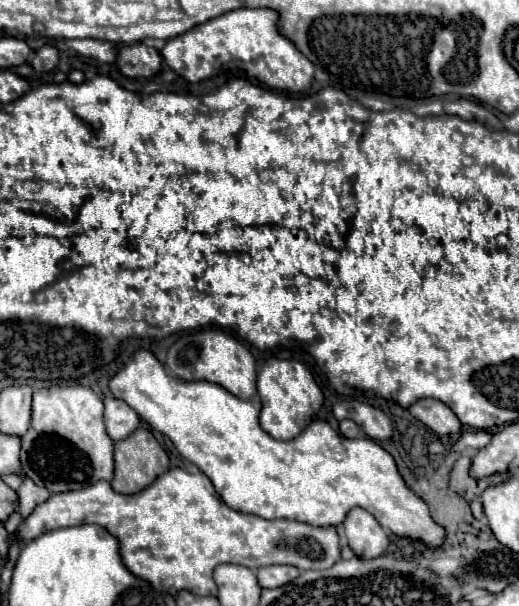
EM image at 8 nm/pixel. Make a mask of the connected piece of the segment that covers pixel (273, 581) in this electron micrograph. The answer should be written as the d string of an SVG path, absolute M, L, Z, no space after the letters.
M271 565L271 567L261 567L257 571L257 581L259 581L261 587L275 589L275 587L287 585L289 581L297 579L297 575L299 575L297 567L291 567L291 565Z

